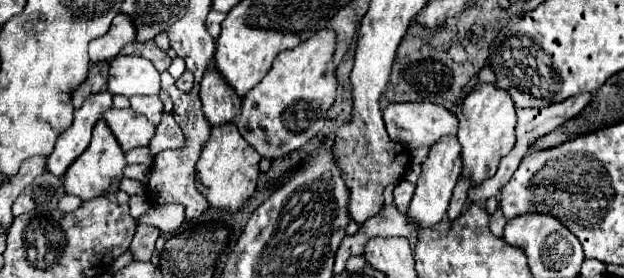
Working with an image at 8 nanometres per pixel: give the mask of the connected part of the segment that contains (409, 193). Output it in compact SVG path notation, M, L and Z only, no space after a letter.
M400 181L400 185L394 189L394 203L398 207L398 211L406 213L410 205L410 199L414 195L416 185L408 183L408 181Z

